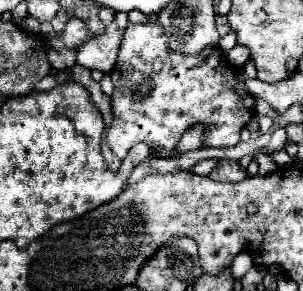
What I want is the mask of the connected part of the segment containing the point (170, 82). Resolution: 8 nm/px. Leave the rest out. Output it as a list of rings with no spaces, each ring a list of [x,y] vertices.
[[[158,21],[144,25],[130,23],[126,27],[112,79],[114,79],[114,95],[112,95],[114,121],[106,129],[106,141],[112,153],[118,155],[120,159],[124,159],[126,153],[132,149],[132,145],[138,141],[146,141],[148,145],[152,145],[154,151],[172,151],[184,129],[194,123],[214,125],[210,127],[210,135],[206,139],[208,147],[236,145],[240,141],[240,129],[254,115],[252,95],[244,85],[240,85],[238,77],[234,75],[234,67],[220,55],[220,49],[206,47],[202,53],[193,55],[174,53],[170,51],[168,38]]]

